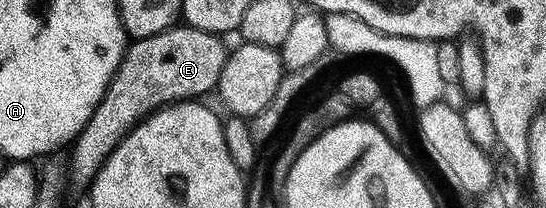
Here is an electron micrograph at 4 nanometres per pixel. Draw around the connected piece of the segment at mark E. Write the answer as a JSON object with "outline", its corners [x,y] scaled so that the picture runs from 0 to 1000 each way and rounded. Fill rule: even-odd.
{"outline":[[[317,120],[306,149],[282,159],[282,178],[236,202],[227,284],[216,313],[179,524],[172,524],[165,582],[158,582],[130,702],[132,769],[121,784],[123,875],[132,899],[167,904],[170,861],[201,755],[201,736],[209,736],[209,716],[247,620],[258,572],[271,567],[295,514],[310,514],[313,495],[359,486],[374,466],[366,457],[381,457],[386,438],[390,452],[401,423],[407,332],[418,284],[419,231],[410,226],[408,197],[412,192],[392,154],[374,154],[342,120]]]}

